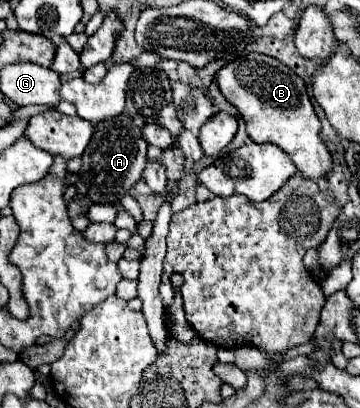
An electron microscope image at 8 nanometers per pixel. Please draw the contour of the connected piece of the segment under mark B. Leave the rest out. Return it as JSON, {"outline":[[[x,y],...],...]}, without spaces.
{"outline":[[[251,53],[245,59],[239,57],[225,65],[217,73],[217,81],[223,95],[239,109],[247,133],[255,143],[273,143],[281,147],[299,173],[313,181],[327,177],[333,171],[331,153],[319,137],[321,123],[309,101],[305,81],[293,69],[273,57]]]}

